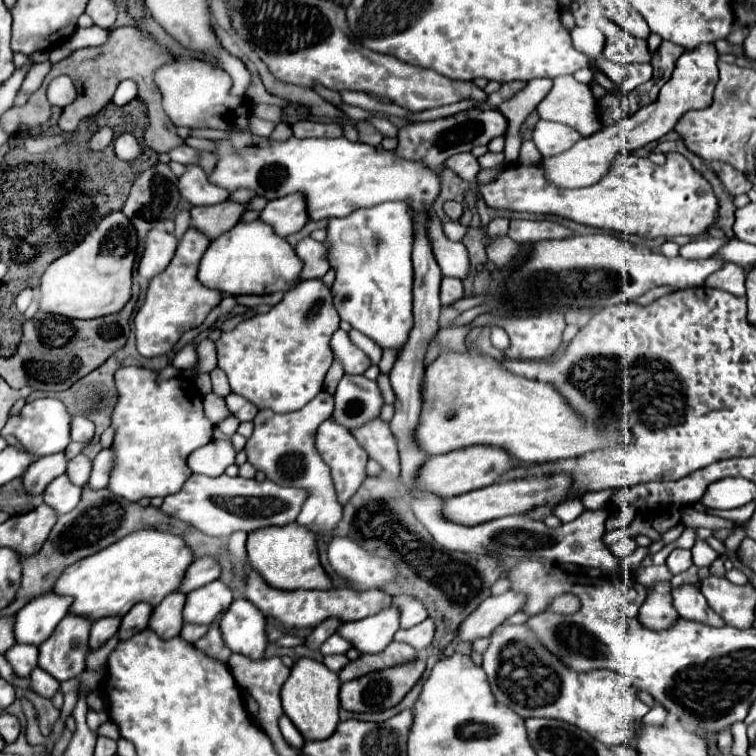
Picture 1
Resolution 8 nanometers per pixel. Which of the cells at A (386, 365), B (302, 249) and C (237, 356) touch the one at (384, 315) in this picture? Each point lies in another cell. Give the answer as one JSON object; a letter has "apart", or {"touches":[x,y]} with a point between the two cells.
{"A":{"touches":[391,348]},"B":{"touches":[325,256]},"C":{"touches":[334,305]}}

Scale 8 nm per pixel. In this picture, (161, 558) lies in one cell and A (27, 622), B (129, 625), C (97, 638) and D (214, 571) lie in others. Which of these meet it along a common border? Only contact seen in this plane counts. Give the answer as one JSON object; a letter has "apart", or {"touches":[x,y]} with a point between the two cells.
{"A":{"touches":[64,595]},"B":{"touches":[138,603]},"C":{"touches":[108,616]},"D":{"touches":[185,573]}}

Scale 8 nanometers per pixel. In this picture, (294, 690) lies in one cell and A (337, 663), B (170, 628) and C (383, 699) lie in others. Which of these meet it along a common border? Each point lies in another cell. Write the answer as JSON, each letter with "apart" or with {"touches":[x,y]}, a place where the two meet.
{"A":{"touches":[329,668]},"B":"apart","C":{"touches":[338,695]}}

